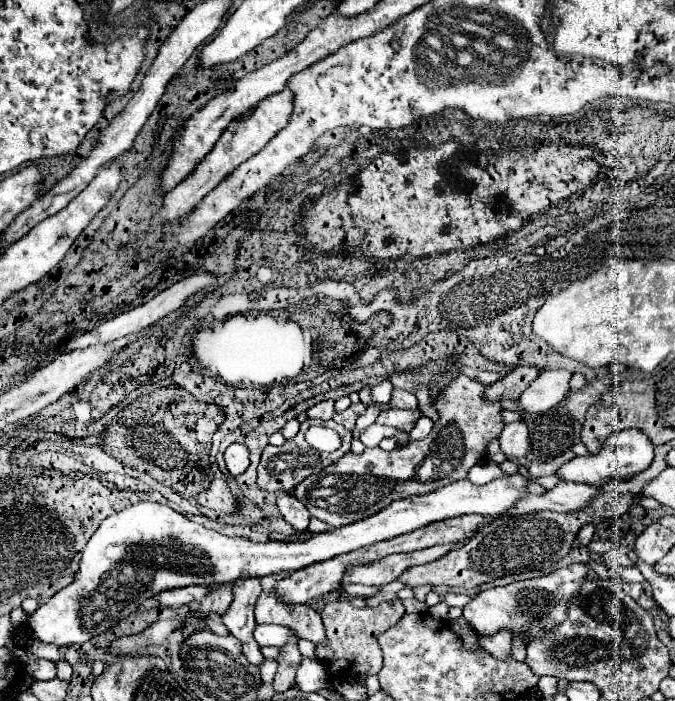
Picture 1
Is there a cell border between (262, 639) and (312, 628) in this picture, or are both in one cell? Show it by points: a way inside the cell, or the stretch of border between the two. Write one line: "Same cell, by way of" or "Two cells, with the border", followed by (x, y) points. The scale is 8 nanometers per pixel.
Two cells, with the border (256, 624), (276, 624), (286, 626), (287, 628), (292, 628), (296, 632), (295, 636)

